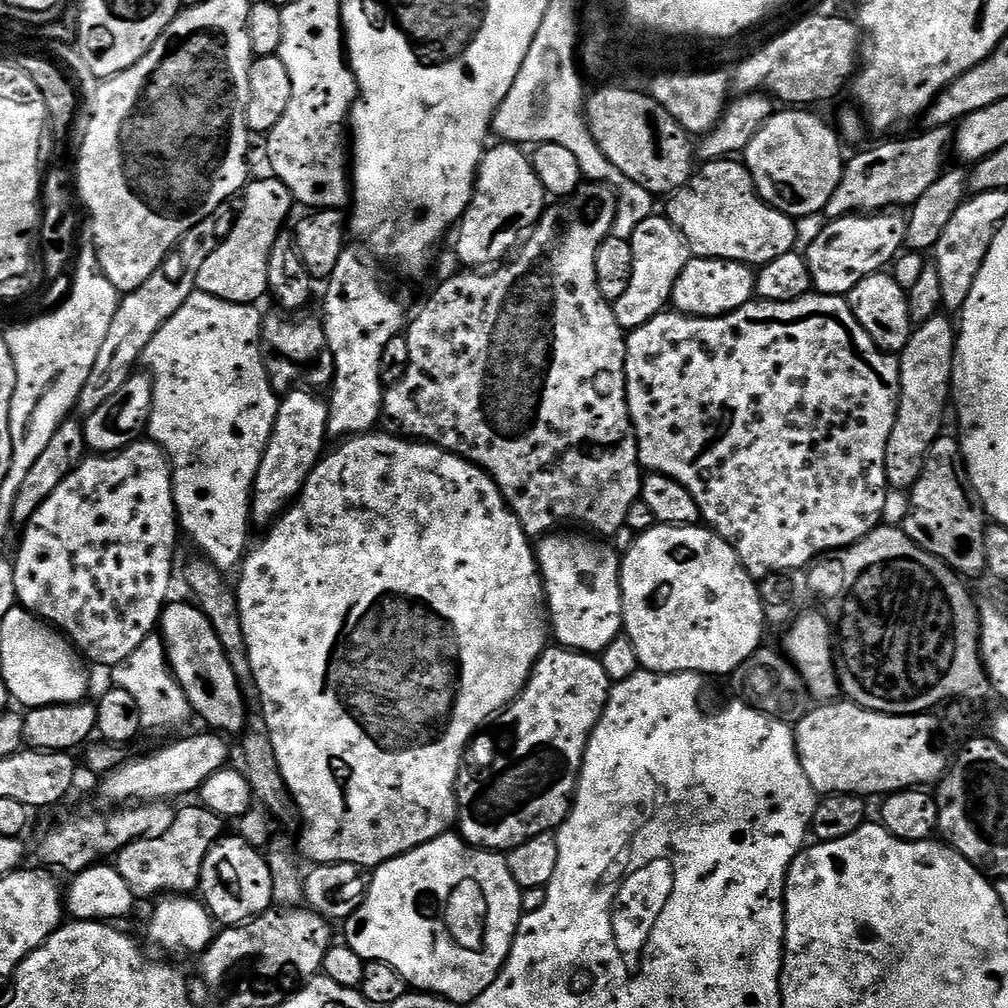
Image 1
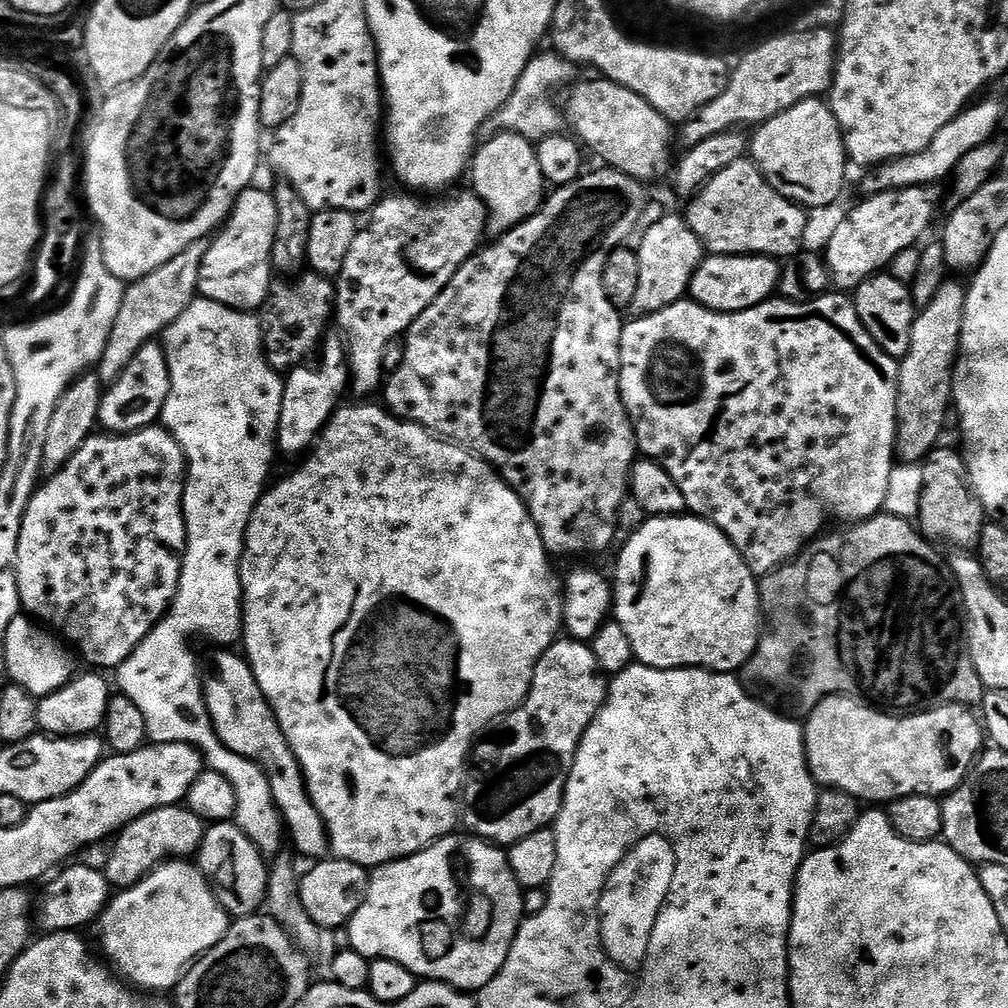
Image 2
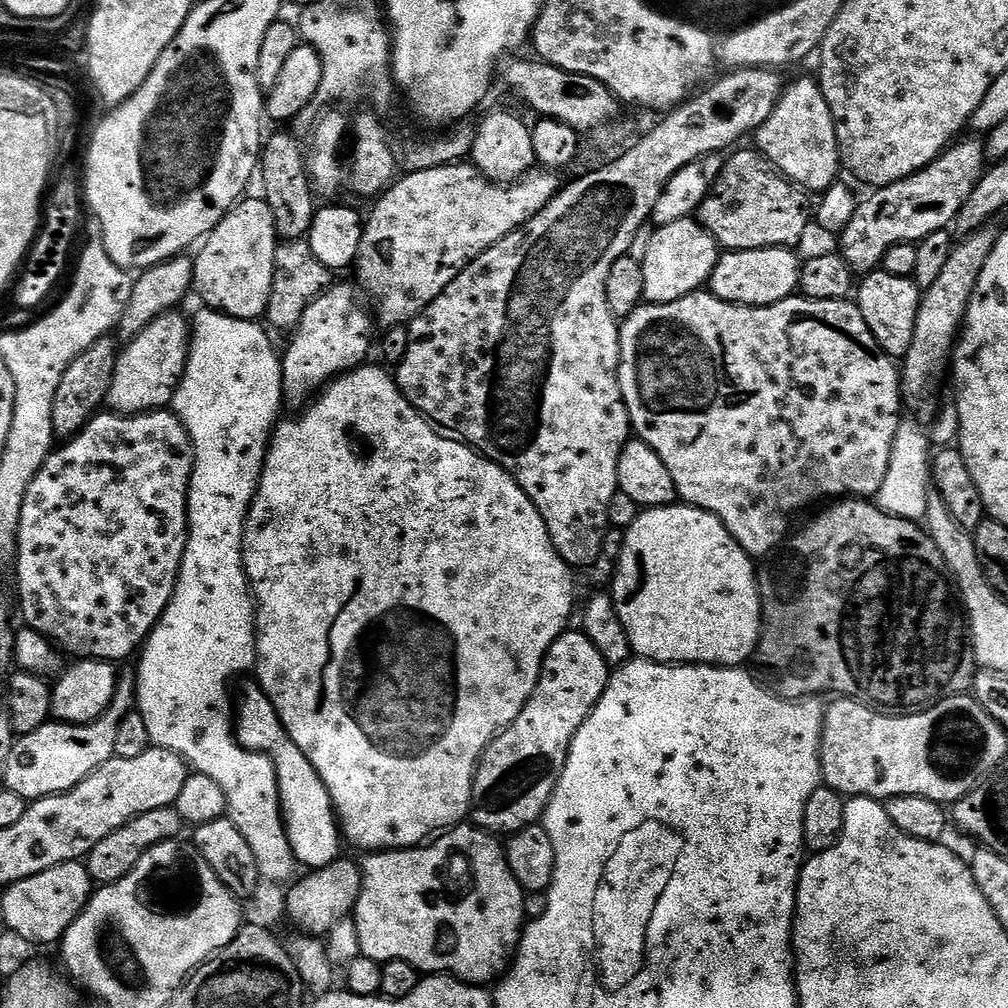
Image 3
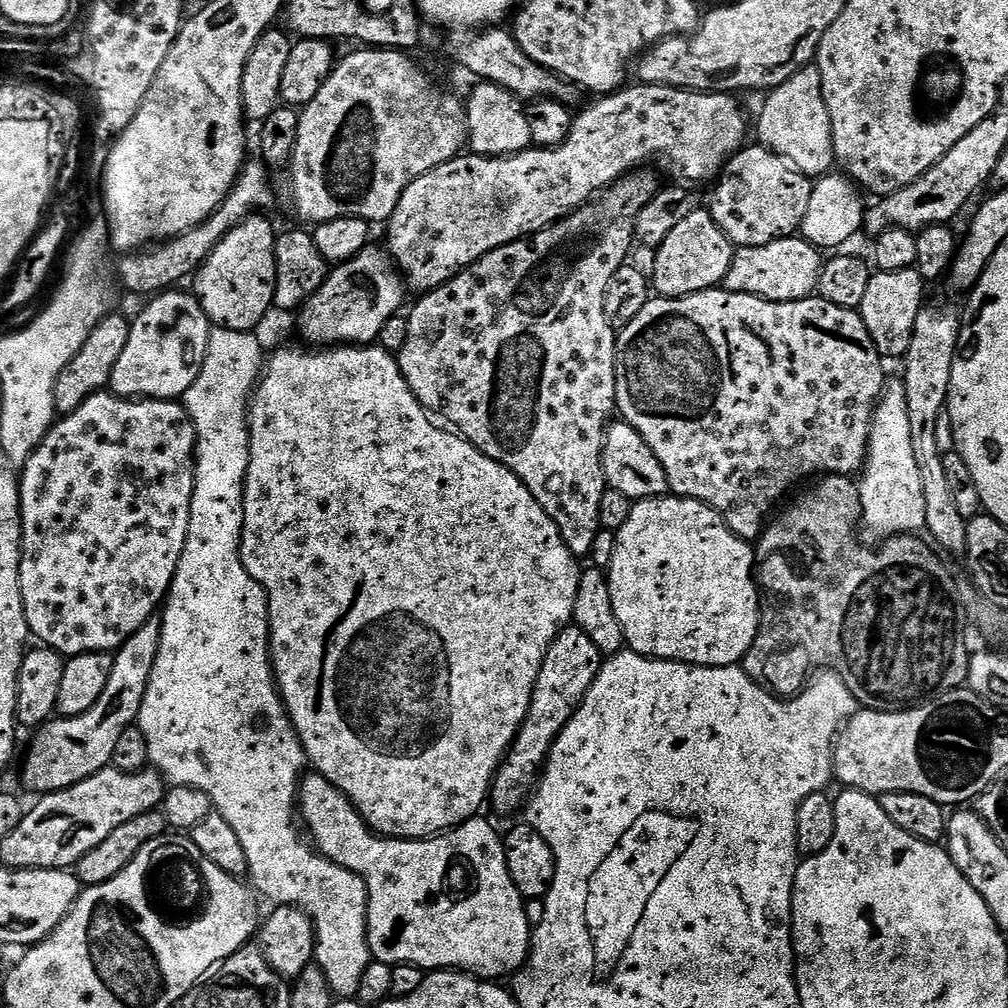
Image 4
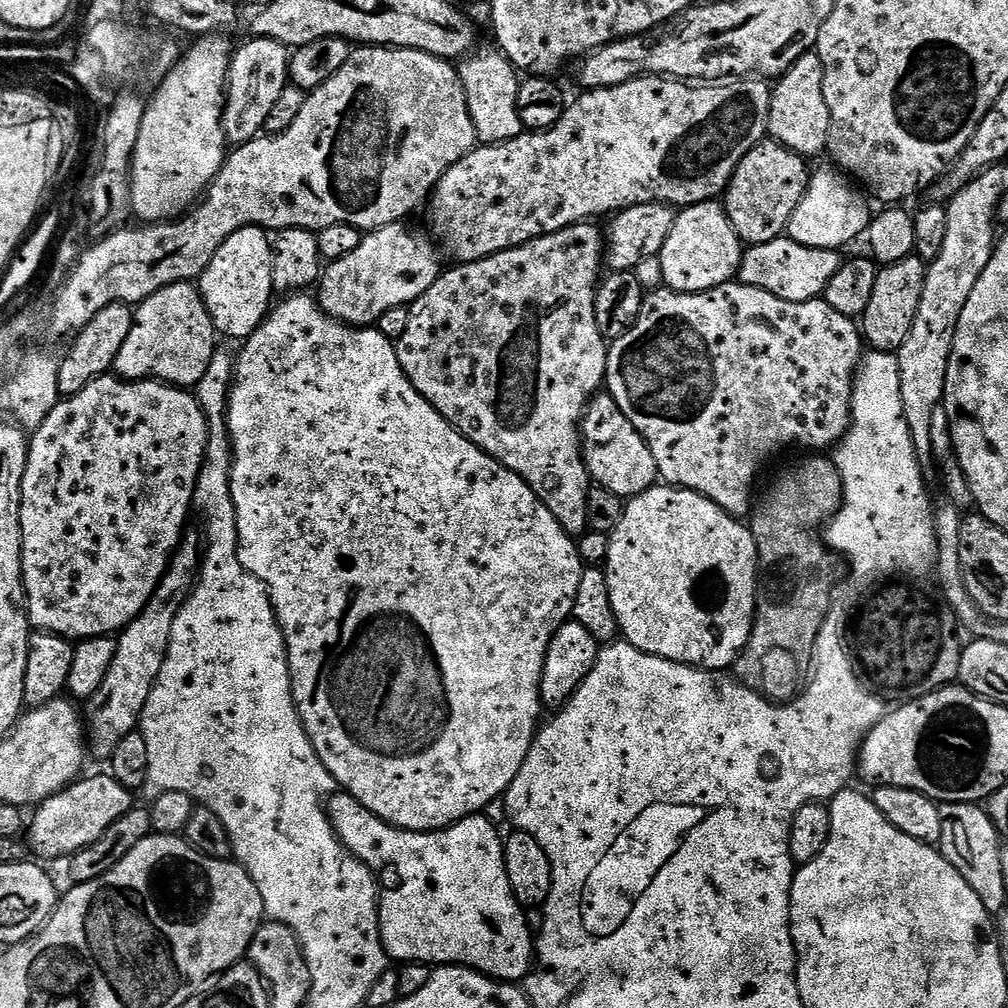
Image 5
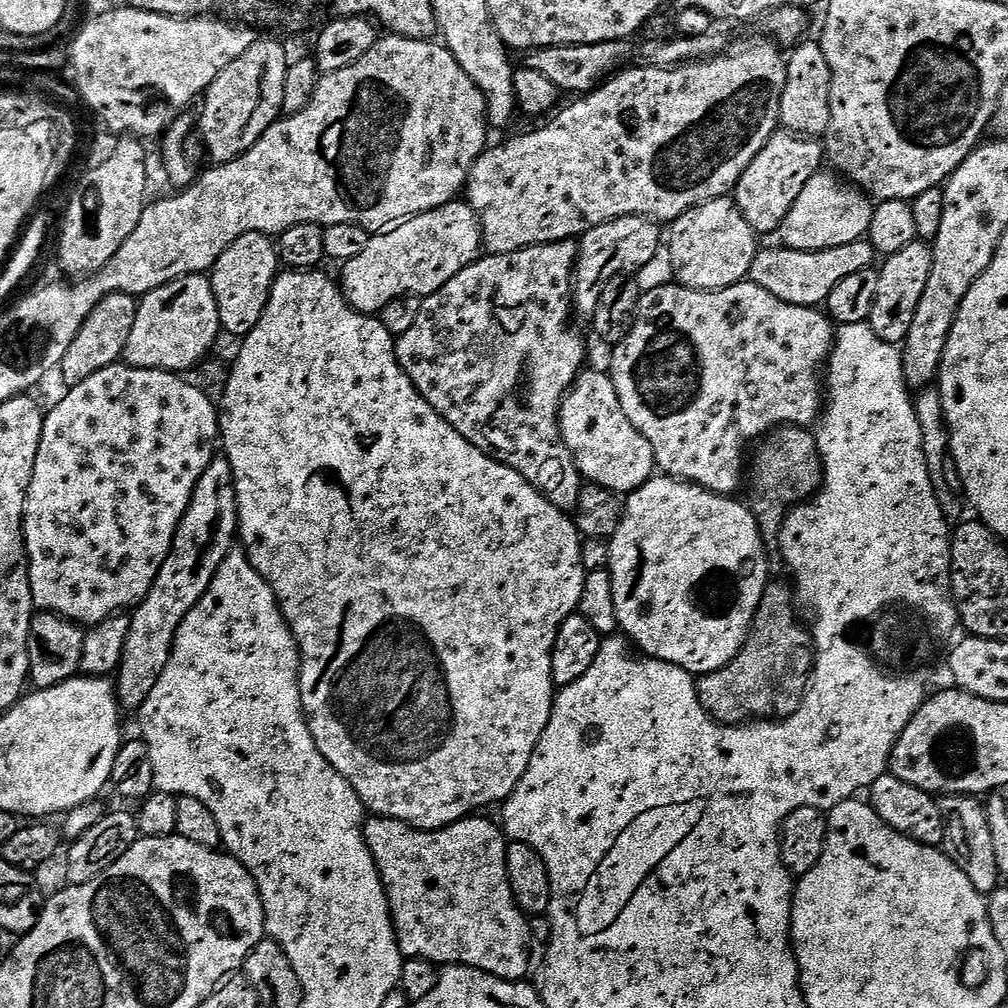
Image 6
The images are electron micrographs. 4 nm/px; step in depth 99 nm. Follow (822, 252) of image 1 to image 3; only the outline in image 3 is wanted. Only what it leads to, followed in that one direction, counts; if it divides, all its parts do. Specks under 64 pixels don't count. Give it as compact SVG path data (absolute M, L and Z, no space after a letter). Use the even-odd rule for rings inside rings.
M983 139L964 140L953 143L939 156L933 164L927 164L920 172L912 176L902 178L898 182L888 184L884 188L877 188L871 194L859 201L856 206L854 218L845 226L844 231L839 233L839 255L844 257L845 262L852 267L853 273L867 274L875 272L884 263L886 250L890 250L899 244L916 244L926 239L931 232L942 232L951 229L956 223L956 215L962 210L966 198L974 194L974 186L983 178L986 171L986 144Z

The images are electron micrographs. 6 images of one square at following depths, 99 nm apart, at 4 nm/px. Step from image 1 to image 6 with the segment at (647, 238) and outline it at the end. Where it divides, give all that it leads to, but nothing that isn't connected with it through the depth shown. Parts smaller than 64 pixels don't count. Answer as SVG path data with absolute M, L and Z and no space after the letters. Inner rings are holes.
M723 196L717 200L708 200L691 208L677 220L671 221L672 237L667 237L666 247L670 250L670 258L674 258L675 283L684 285L685 288L713 292L729 288L735 284L743 284L748 280L750 266L754 266L754 258L758 251L758 233L742 218L735 199Z

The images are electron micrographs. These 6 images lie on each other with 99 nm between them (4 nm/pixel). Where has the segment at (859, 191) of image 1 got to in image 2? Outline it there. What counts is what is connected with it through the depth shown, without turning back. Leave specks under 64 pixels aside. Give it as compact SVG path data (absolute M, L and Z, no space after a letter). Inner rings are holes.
M977 99L969 104L963 112L960 112L958 118L946 122L946 126L942 126L942 130L938 130L938 134L934 134L934 142L930 142L930 146L926 146L926 150L918 150L918 154L910 154L897 160L888 160L884 164L877 164L875 168L867 169L863 173L865 193L875 194L877 192L893 192L899 188L936 186L941 183L939 180L945 179L944 181L947 181L955 173L958 162L962 162L962 158L966 158L966 154L970 154L970 150L976 149L977 146L982 146L986 141L993 139L997 135L996 130L1004 118L1004 104L1000 100L984 99Z

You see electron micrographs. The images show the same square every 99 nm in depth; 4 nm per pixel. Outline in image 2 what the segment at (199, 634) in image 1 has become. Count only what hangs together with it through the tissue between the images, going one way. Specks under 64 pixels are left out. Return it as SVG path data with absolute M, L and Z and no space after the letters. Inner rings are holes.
M216 650L212 657L206 660L206 671L203 673L204 682L204 701L208 707L208 713L212 719L212 725L216 731L217 738L225 744L234 754L238 754L247 760L255 760L260 765L261 770L266 774L270 782L270 794L274 798L276 808L280 812L280 818L284 822L287 835L290 837L290 844L297 848L304 856L312 856L316 852L316 831L321 831L322 821L314 802L308 797L308 788L304 784L304 775L300 769L298 758L286 742L282 730L276 721L276 715L268 699L262 694L258 682L252 673L252 667L243 655L237 654L232 650Z

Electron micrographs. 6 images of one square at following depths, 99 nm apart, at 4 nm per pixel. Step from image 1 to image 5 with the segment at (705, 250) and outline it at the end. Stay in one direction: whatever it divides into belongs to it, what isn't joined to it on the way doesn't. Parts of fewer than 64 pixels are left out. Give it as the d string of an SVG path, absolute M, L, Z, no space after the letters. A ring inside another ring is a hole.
M771 138L761 140L742 162L738 162L722 203L741 242L751 246L779 240L787 233L790 218L808 189L808 164L805 157Z

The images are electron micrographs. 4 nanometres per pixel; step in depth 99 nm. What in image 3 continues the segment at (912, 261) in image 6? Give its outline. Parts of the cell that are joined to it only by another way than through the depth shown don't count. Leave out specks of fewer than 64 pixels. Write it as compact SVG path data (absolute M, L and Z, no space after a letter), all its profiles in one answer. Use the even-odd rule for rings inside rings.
M883 270L869 272L859 281L854 302L862 310L862 318L866 318L866 326L870 326L870 334L882 346L885 354L893 358L903 358L910 350L910 342L914 342L914 322L918 322L918 310L922 290L915 279L907 276L895 276Z

